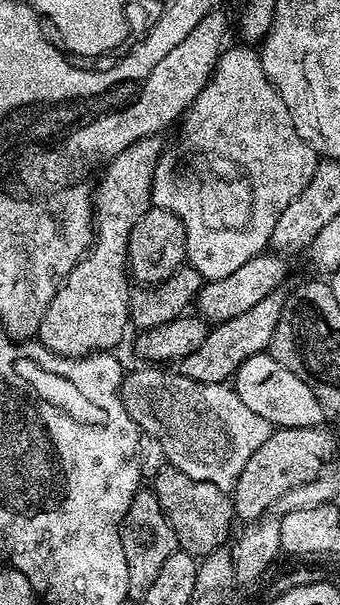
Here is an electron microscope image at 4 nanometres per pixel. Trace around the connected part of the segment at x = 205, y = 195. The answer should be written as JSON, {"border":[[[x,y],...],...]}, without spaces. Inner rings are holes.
{"border":[[[238,44],[235,50],[229,50],[227,49],[219,57],[214,73],[210,75],[210,82],[204,91],[204,101],[195,102],[186,111],[184,121],[181,123],[181,126],[183,125],[182,139],[175,146],[167,145],[163,149],[162,155],[158,157],[154,174],[150,177],[151,203],[159,210],[172,212],[182,221],[186,233],[186,257],[189,265],[193,266],[194,270],[206,282],[215,282],[224,276],[232,276],[232,272],[236,272],[236,268],[240,268],[240,264],[248,264],[248,260],[252,260],[269,247],[272,228],[276,228],[276,222],[280,220],[284,208],[288,208],[288,204],[292,204],[292,200],[296,200],[296,196],[300,196],[300,192],[304,192],[304,188],[317,172],[320,161],[319,155],[315,154],[314,149],[302,139],[300,132],[296,132],[296,124],[292,124],[292,116],[288,116],[288,104],[284,104],[280,92],[268,80],[262,67],[259,51],[246,44]]]}

